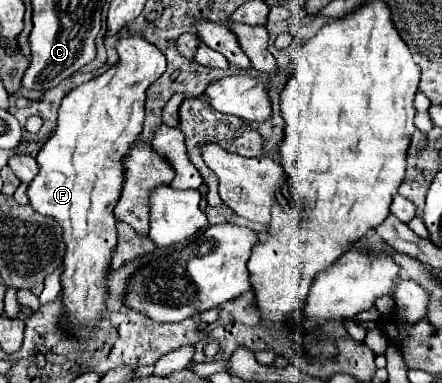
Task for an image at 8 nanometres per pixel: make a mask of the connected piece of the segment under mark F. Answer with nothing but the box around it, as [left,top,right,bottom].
[28,37,166,339]

